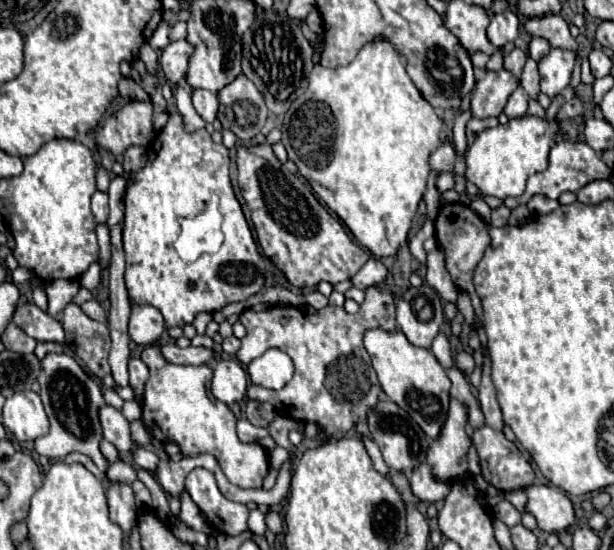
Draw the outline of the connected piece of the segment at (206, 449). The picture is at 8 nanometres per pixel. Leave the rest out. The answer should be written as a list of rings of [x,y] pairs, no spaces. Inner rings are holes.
[[[147,346],[141,354],[141,360],[149,368],[149,380],[145,386],[143,400],[143,424],[147,432],[159,442],[173,442],[179,446],[183,456],[211,454],[219,462],[221,470],[239,488],[261,488],[269,472],[269,454],[267,450],[255,444],[243,444],[235,434],[237,418],[231,408],[211,396],[209,386],[213,370],[207,364],[201,366],[179,366],[167,362],[157,346]]]

